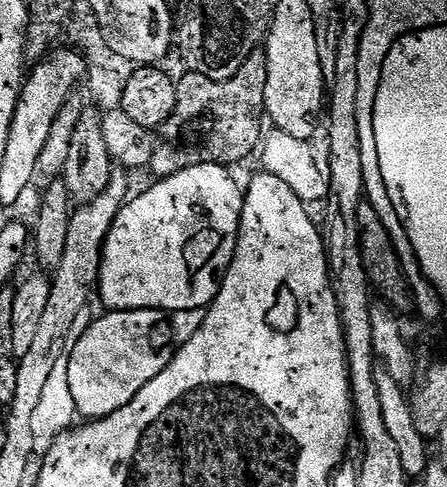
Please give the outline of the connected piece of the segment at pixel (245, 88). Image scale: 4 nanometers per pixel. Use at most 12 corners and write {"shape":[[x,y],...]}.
{"shape":[[267,58],[228,80],[184,75],[152,177],[256,151]]}

